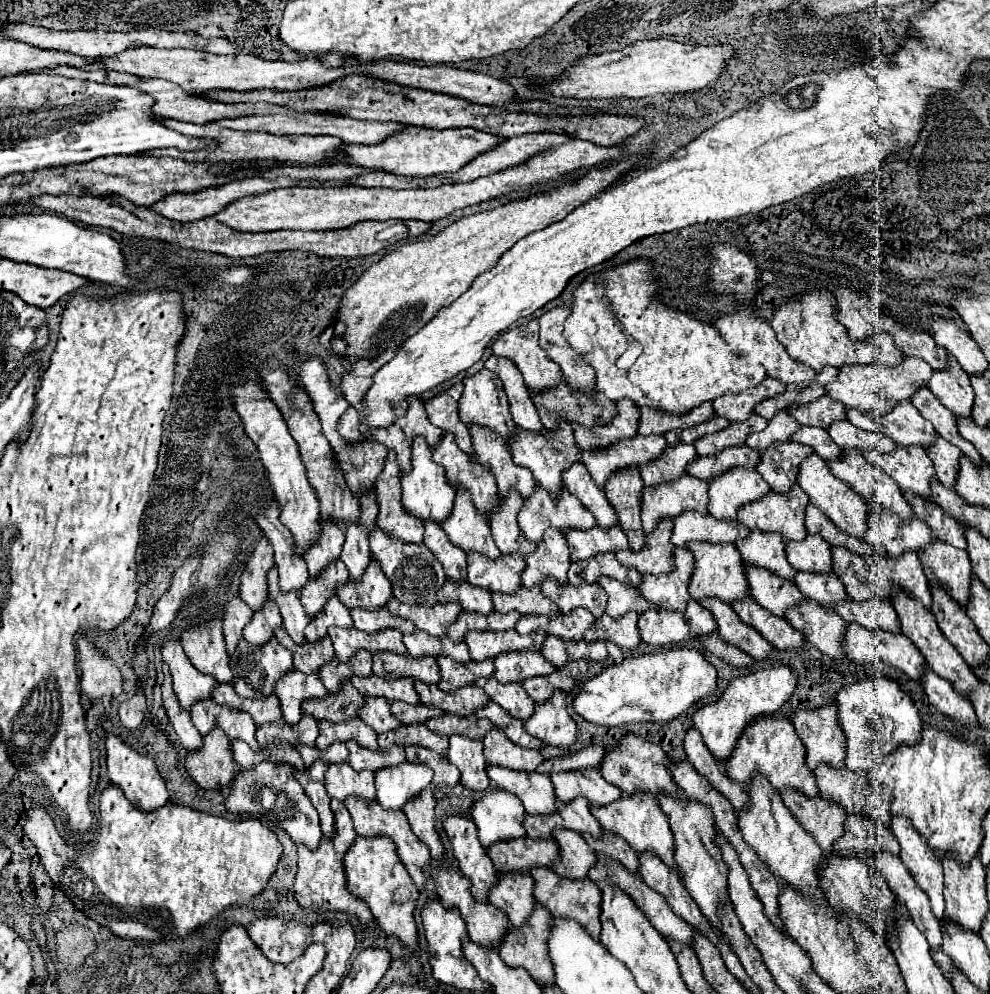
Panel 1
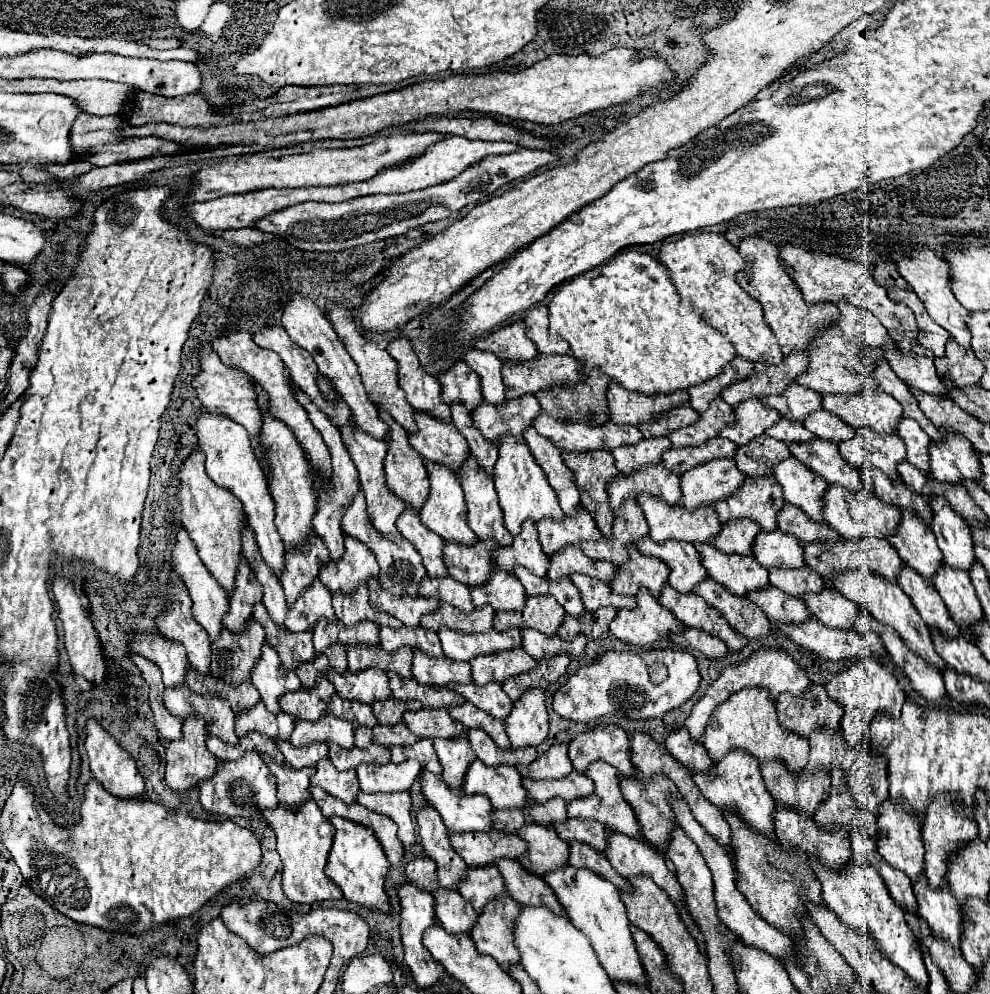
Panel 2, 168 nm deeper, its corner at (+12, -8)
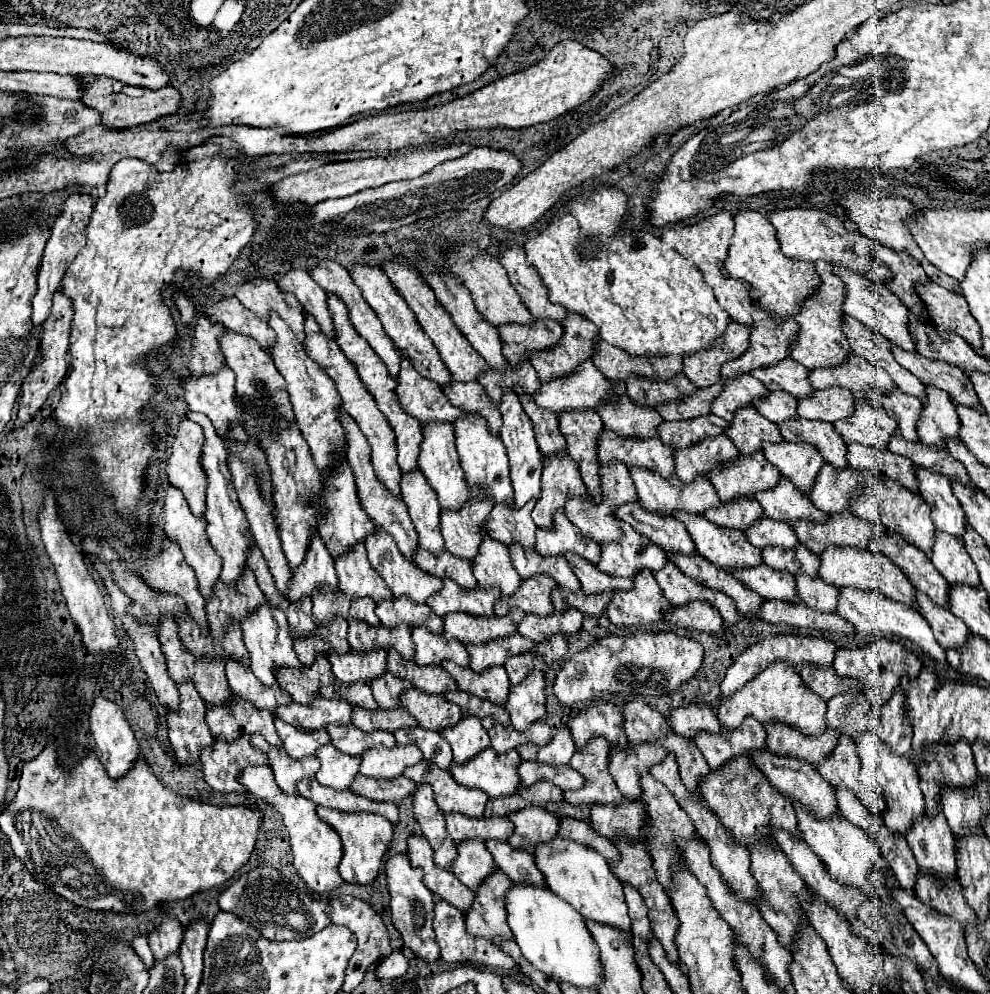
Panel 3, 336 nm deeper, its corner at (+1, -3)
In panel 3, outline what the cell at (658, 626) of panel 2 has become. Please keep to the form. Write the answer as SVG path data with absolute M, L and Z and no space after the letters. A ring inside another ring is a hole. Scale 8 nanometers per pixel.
M649 569L633 577L631 591L615 591L605 613L615 627L637 627L655 623L671 603L661 595L661 587Z

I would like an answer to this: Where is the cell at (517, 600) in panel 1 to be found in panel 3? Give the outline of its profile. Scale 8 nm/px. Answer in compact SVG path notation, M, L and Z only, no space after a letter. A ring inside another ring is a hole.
M481 531L481 547L471 567L481 587L497 585L505 595L513 595L521 583L521 577L517 571L513 571L509 549L503 543L491 539L485 531Z

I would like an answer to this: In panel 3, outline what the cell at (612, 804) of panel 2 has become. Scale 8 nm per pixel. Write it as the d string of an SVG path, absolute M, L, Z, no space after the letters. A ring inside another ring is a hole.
M593 737L585 747L577 749L569 765L585 777L585 783L577 791L565 791L565 801L571 805L593 803L621 803L623 795L617 791L613 777L607 771L609 743L603 737Z

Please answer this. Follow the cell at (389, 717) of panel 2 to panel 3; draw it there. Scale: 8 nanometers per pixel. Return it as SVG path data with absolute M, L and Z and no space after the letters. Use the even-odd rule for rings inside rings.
M385 673L385 675L371 681L371 691L373 691L373 697L379 703L379 707L393 709L399 705L399 693L409 685L411 685L409 681L397 679L395 675Z

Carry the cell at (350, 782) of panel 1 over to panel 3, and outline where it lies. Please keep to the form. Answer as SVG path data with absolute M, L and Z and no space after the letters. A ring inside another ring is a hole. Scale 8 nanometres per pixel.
M333 745L319 747L315 751L315 757L321 761L319 771L315 773L315 779L321 785L333 787L333 789L349 789L349 783L353 781L353 775L359 773L359 757L351 757L335 749Z

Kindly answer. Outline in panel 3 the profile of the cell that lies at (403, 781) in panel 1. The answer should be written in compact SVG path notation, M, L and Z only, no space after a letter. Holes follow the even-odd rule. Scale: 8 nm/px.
M413 743L395 745L395 747L371 747L361 755L361 775L369 775L375 779L397 777L409 765L417 765L423 759L423 753Z

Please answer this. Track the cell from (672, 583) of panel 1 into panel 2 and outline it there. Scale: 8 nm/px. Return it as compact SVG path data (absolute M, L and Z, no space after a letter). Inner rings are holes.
M628 546L628 554L630 554L628 564L618 568L618 580L614 580L610 588L616 594L624 596L638 596L640 588L646 588L654 598L658 598L664 586L668 584L670 568L662 560L644 556L632 546Z

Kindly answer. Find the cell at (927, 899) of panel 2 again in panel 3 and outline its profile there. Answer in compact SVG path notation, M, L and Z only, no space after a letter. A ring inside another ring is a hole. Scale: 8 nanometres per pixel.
M941 805L935 817L929 819L927 815L923 815L921 821L915 821L905 837L917 863L927 873L937 875L943 881L949 881L957 875L955 837L949 831Z

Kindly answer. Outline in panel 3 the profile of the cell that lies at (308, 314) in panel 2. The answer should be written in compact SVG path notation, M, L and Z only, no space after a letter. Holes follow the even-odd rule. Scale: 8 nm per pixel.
M289 269L283 275L275 275L275 281L285 293L293 293L299 299L303 309L317 319L317 323L321 325L321 331L325 335L335 337L331 311L327 307L327 293L311 279L311 275L307 271Z

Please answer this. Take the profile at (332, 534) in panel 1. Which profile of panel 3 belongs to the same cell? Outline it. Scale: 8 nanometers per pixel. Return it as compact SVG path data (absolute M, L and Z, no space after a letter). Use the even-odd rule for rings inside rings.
M225 329L225 333L219 337L219 345L221 345L221 351L225 355L225 361L227 365L235 371L237 375L237 383L235 383L235 389L237 393L247 401L247 405L251 407L253 411L253 403L249 401L249 397L255 397L257 395L257 389L255 385L257 383L263 383L265 387L265 395L269 399L269 403L277 409L279 415L283 415L287 421L293 421L293 409L291 409L291 401L289 401L289 395L287 395L287 387L285 387L285 379L281 377L281 373L277 371L271 355L251 337L247 335L241 335L241 333L235 333L235 331L229 331Z

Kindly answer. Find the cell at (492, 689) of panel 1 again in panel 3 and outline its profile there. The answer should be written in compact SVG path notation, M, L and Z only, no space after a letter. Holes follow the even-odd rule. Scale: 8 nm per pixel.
M441 661L441 667L457 681L457 687L461 691L471 691L473 695L493 701L497 705L503 705L509 695L511 683L509 683L505 667L501 667L501 665L489 667L481 673L475 673L469 667L467 669L459 667L453 661Z

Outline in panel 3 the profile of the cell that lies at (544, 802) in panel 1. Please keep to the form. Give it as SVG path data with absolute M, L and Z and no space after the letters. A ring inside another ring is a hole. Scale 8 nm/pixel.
M491 747L483 749L467 763L451 761L451 775L457 783L465 787L475 787L485 791L489 797L507 797L513 795L521 783L517 767L521 757L515 749L507 753L497 753Z

